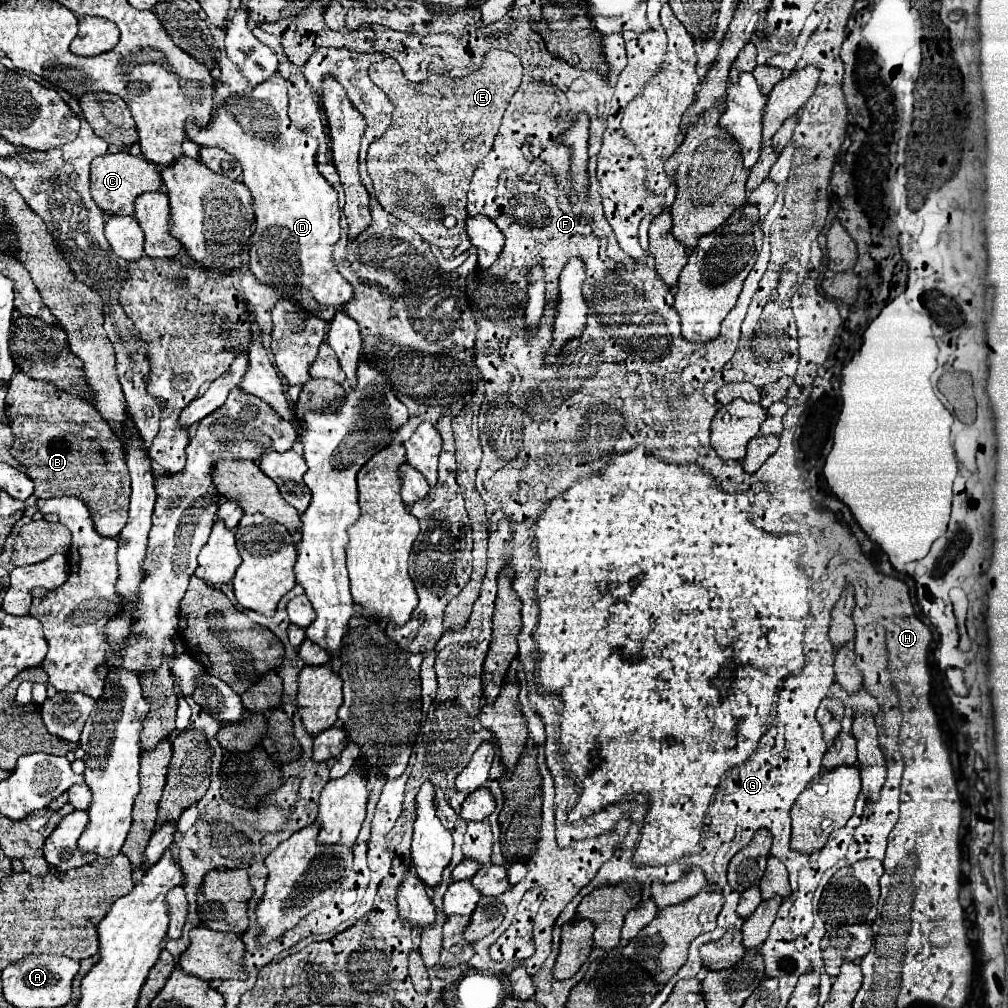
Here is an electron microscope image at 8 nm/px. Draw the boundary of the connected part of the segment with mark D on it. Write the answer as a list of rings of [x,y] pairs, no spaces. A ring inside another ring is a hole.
[[[276,71],[270,79],[256,85],[250,93],[234,95],[226,99],[220,107],[212,125],[208,129],[198,129],[188,123],[188,139],[198,143],[200,147],[220,147],[236,157],[242,165],[244,185],[252,193],[252,209],[256,217],[256,231],[252,235],[250,247],[250,271],[258,277],[260,283],[276,289],[276,291],[292,291],[292,289],[308,289],[318,309],[322,307],[342,307],[354,299],[354,287],[336,271],[332,251],[340,239],[340,209],[338,209],[338,193],[316,169],[316,151],[318,141],[314,137],[304,135],[286,115],[288,95],[286,81]]]

